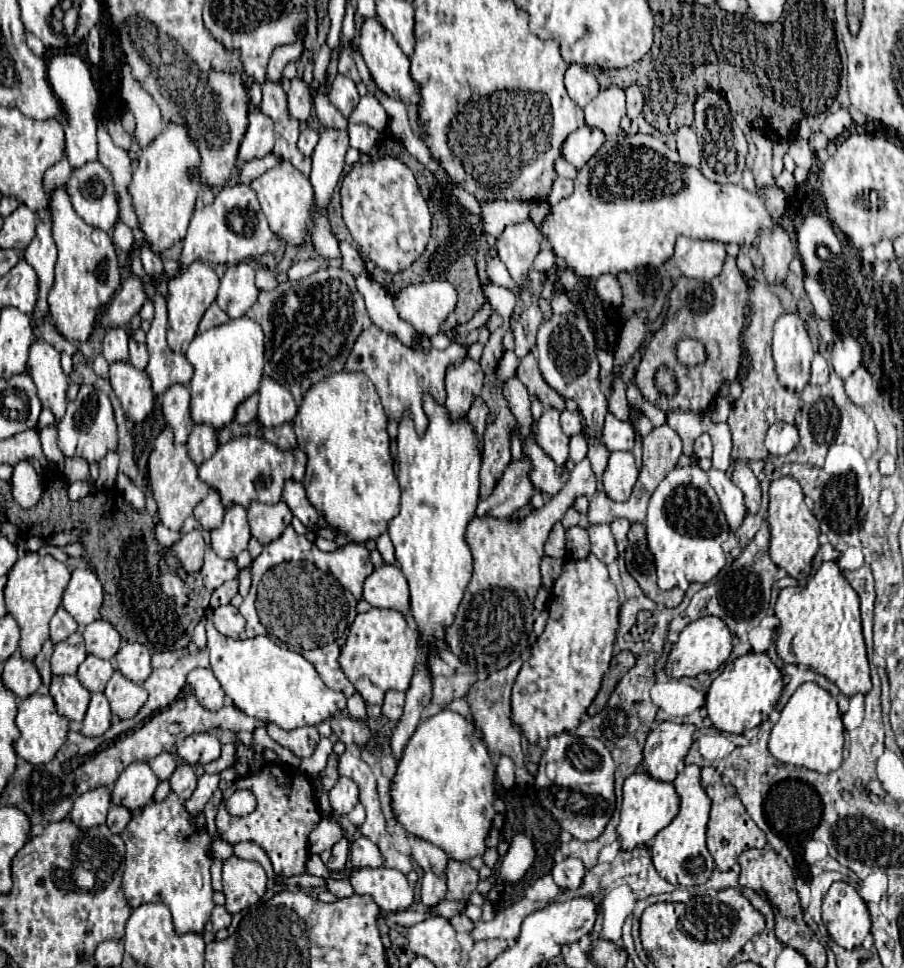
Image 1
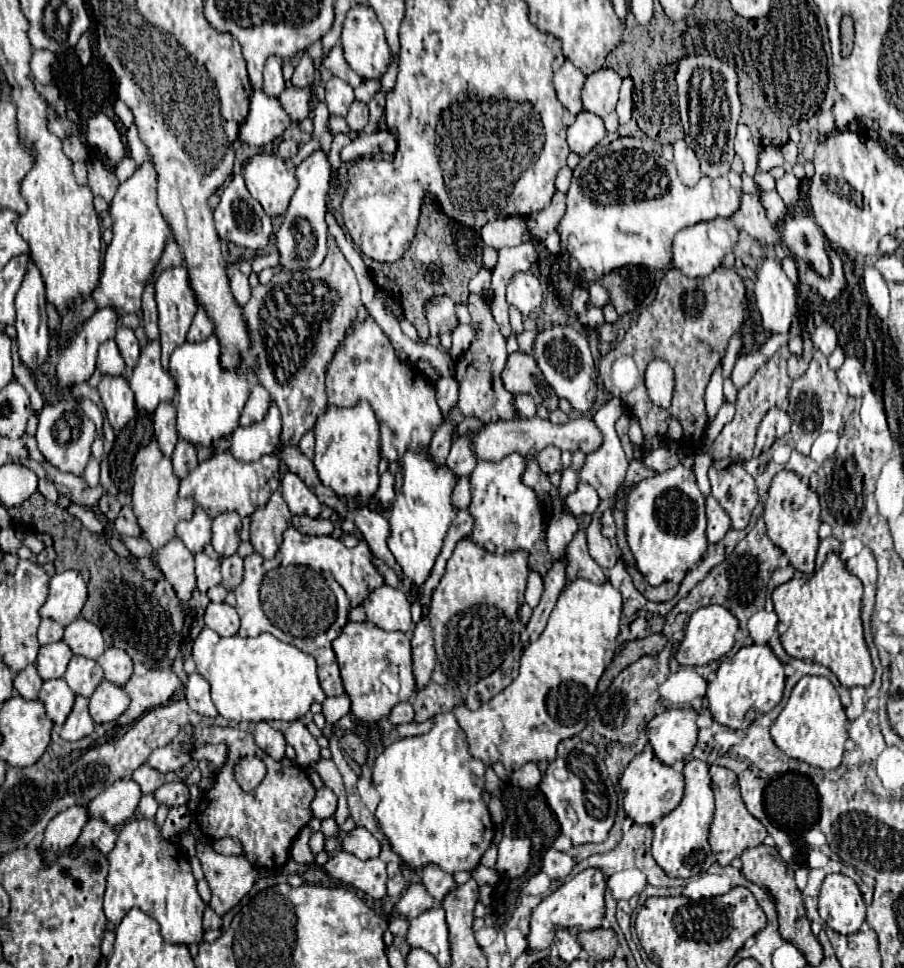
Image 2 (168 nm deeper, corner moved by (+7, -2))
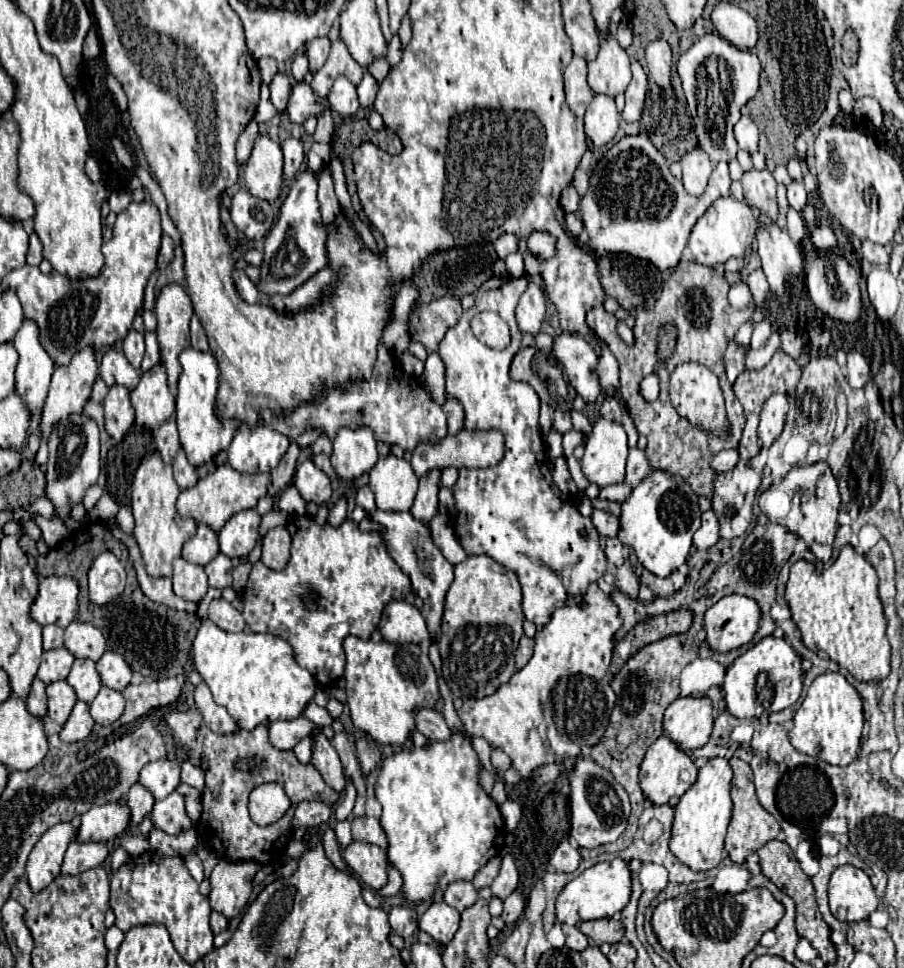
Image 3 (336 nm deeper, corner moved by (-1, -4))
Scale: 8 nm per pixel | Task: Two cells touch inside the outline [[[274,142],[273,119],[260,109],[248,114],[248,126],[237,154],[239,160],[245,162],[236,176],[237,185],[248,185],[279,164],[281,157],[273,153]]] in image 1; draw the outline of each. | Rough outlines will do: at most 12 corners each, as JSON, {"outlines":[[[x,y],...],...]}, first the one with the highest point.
{"outlines":[[[248,114],[237,157],[243,162],[273,153],[273,119]],[[272,153],[245,162],[236,176],[236,184],[248,185],[266,170],[279,164]]]}

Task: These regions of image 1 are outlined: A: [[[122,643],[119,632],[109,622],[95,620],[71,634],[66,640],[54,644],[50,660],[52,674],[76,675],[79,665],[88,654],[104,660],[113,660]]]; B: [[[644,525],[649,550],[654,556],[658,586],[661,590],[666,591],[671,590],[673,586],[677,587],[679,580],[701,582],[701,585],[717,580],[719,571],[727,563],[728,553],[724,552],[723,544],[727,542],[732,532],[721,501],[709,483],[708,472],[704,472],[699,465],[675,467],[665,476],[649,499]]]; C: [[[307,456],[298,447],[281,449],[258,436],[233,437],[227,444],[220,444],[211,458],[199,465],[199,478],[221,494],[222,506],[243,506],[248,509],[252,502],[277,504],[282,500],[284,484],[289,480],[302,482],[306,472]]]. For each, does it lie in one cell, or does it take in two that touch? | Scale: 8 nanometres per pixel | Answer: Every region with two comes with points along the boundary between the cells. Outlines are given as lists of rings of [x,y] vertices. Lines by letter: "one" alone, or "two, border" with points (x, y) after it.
A: two, border (82, 628), (81, 637), (84, 640), (88, 653)
B: one
C: one

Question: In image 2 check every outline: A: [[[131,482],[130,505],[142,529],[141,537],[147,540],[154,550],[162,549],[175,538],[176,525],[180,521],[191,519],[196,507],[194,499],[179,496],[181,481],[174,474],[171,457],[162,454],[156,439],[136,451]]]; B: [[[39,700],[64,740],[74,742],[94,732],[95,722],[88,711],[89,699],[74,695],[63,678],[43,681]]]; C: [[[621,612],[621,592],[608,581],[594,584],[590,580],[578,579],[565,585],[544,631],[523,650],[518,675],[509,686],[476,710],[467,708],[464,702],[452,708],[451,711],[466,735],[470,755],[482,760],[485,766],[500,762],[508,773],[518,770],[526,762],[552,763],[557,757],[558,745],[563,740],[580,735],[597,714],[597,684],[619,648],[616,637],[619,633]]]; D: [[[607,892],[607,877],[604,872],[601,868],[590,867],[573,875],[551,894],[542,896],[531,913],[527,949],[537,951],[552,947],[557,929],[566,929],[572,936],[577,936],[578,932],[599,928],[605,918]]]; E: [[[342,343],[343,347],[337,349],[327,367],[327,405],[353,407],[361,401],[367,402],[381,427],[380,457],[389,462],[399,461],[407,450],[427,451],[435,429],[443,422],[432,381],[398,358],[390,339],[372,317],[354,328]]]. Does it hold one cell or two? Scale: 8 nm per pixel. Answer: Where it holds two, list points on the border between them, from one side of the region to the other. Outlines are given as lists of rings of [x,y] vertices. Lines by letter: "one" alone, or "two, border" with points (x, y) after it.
A: one
B: two, border (75, 695), (70, 711), (62, 725), (58, 728)
C: one
D: one
E: one

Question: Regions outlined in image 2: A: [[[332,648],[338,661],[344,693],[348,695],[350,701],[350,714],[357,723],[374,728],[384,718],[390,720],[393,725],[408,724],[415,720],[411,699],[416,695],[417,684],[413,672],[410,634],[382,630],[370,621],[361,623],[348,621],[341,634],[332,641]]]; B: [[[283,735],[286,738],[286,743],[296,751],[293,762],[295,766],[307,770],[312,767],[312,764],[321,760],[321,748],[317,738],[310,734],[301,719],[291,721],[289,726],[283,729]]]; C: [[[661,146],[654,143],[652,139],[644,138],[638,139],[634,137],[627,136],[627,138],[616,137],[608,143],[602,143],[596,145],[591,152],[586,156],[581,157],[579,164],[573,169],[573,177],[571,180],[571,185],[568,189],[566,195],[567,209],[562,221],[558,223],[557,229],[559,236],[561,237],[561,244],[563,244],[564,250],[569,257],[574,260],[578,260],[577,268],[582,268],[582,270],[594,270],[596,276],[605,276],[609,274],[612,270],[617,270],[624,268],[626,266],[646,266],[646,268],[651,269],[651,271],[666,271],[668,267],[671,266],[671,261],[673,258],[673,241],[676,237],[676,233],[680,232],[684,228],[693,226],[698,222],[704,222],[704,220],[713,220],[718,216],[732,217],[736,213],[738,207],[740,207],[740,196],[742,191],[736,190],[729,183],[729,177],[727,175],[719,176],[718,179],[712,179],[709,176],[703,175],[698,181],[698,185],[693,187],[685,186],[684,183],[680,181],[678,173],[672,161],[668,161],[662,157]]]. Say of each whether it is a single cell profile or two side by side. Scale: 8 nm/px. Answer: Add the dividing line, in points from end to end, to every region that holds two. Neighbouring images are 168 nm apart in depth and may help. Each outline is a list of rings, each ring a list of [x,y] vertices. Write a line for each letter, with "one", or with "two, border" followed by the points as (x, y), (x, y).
A: two, border (410, 701), (399, 701), (389, 711), (387, 718)
B: one
C: one

